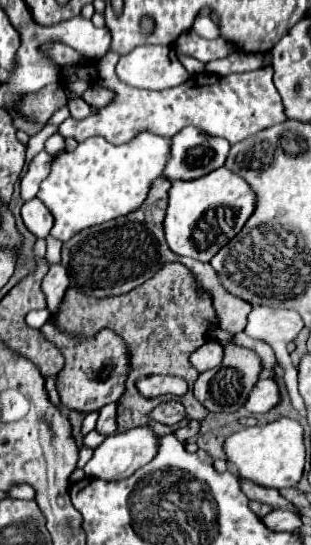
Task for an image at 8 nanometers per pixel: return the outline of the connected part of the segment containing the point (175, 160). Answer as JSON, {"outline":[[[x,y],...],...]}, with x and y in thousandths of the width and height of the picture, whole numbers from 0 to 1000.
{"outline":[[[601,231],[550,253],[550,279],[524,323],[537,330],[627,330],[711,308],[736,279],[723,253],[653,246],[627,231]]]}

